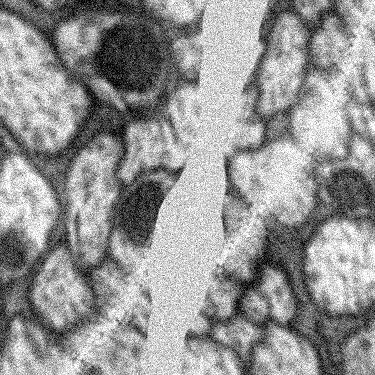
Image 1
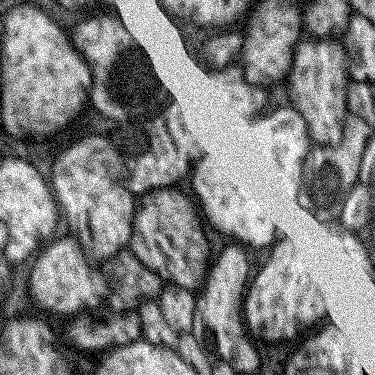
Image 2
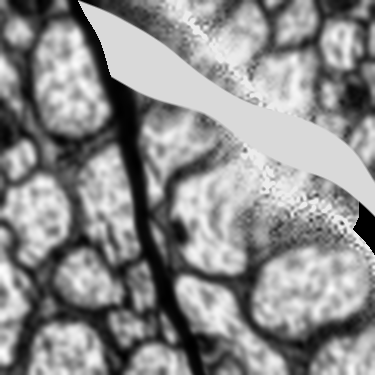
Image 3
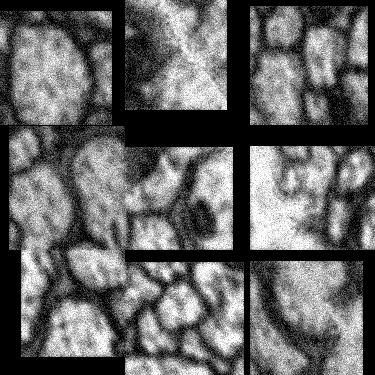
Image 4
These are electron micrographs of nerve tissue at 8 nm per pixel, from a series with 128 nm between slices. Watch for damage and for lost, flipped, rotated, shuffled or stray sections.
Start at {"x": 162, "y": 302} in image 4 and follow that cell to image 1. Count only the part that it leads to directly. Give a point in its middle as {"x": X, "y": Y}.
{"x": 214, "y": 293}

